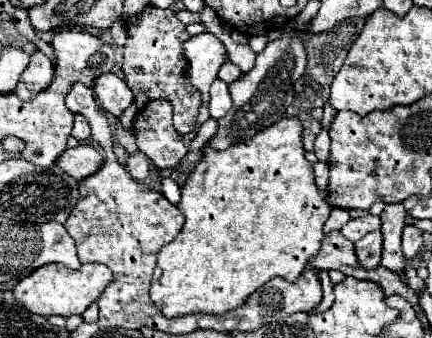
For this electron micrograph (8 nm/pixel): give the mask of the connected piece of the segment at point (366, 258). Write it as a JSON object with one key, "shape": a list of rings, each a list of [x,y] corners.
{"shape":[[[374,230],[360,238],[356,244],[356,256],[360,262],[360,268],[364,270],[374,270],[380,264],[380,252],[382,252],[382,236],[380,230]]]}

